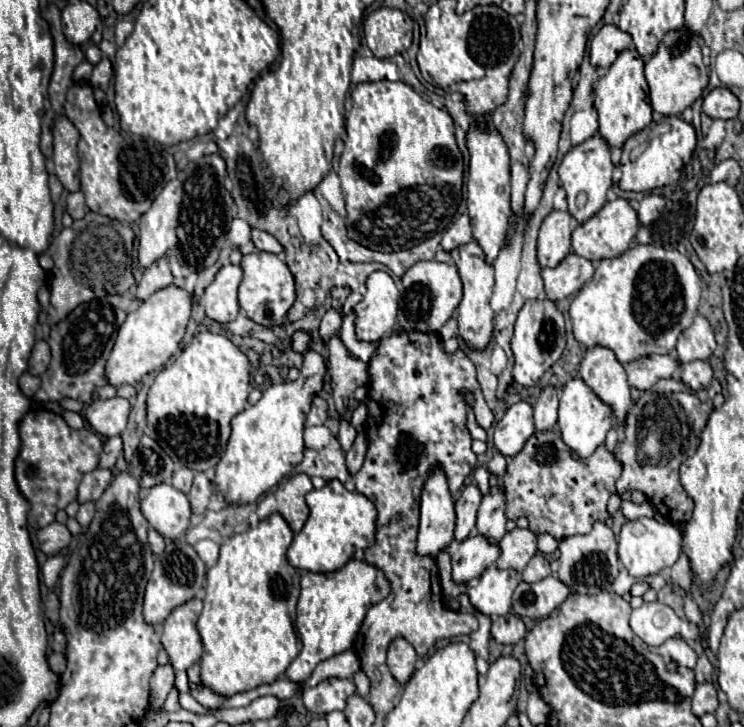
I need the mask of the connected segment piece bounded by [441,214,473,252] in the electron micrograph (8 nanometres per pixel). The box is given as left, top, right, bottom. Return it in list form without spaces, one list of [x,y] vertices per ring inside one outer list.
[[[463,214],[445,234],[443,234],[443,240],[441,240],[441,246],[443,250],[451,252],[453,248],[457,246],[463,246],[463,244],[469,244],[473,240],[471,236],[471,224],[469,224],[469,216]]]

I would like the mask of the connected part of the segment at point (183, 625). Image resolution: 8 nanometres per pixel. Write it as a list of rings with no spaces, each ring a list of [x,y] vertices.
[[[193,598],[179,608],[175,608],[163,622],[161,644],[171,658],[175,670],[187,670],[191,664],[199,662],[203,654],[201,636],[197,632],[197,618],[201,614],[203,602]]]

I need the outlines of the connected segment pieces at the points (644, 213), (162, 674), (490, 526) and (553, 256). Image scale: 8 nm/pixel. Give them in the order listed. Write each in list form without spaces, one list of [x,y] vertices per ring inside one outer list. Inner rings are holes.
[[[649,194],[649,196],[645,196],[645,198],[641,200],[639,210],[637,210],[639,224],[641,224],[641,226],[647,226],[647,224],[655,222],[655,220],[659,218],[663,206],[665,206],[663,196],[657,196],[657,194]]]
[[[159,666],[151,678],[151,704],[153,708],[161,708],[169,690],[173,688],[173,680],[175,680],[175,672],[173,668],[167,666]]]
[[[491,476],[491,492],[483,496],[477,512],[477,532],[487,538],[489,544],[497,544],[505,536],[505,494],[497,486],[497,478]]]
[[[553,210],[539,228],[537,260],[541,268],[555,268],[571,252],[573,218],[567,212]]]

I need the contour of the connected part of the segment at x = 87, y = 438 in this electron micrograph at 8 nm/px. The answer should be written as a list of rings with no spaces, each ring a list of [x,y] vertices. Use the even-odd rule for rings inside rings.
[[[29,410],[19,426],[21,452],[15,462],[15,478],[21,494],[29,500],[29,524],[33,528],[45,528],[55,520],[57,510],[63,510],[77,498],[77,486],[83,474],[97,468],[99,452],[103,450],[101,438],[89,430],[73,430],[67,422],[51,410]]]

